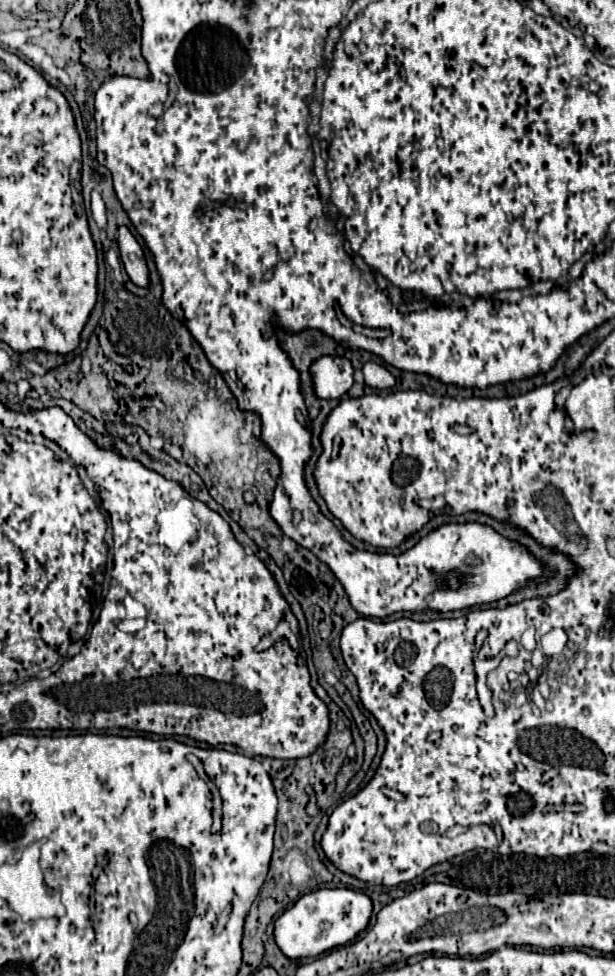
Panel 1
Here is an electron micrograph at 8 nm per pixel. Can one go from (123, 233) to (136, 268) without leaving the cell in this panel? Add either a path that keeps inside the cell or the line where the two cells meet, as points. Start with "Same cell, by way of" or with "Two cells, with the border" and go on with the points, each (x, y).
Same cell, by way of (130, 266)

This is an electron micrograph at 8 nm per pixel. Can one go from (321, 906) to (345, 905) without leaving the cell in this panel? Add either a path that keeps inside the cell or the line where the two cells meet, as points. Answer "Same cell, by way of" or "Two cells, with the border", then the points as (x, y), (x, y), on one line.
Same cell, by way of (334, 901)

